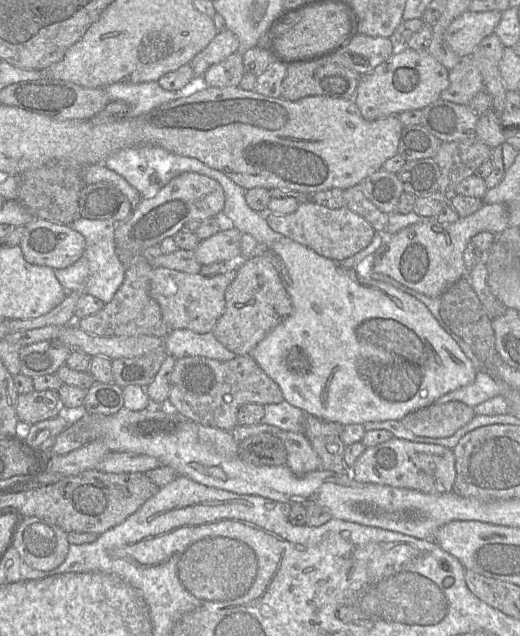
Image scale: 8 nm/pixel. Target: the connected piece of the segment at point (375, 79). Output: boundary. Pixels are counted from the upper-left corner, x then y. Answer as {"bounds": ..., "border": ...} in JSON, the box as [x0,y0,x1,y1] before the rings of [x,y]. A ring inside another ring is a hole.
{"bounds":[354,47,449,121],"border":[[[399,47],[386,61],[375,67],[370,73],[360,77],[359,85],[354,95],[354,102],[361,115],[367,121],[399,115],[404,111],[422,110],[440,98],[443,90],[448,88],[449,70],[439,63],[427,50],[413,50],[408,47]]]}

